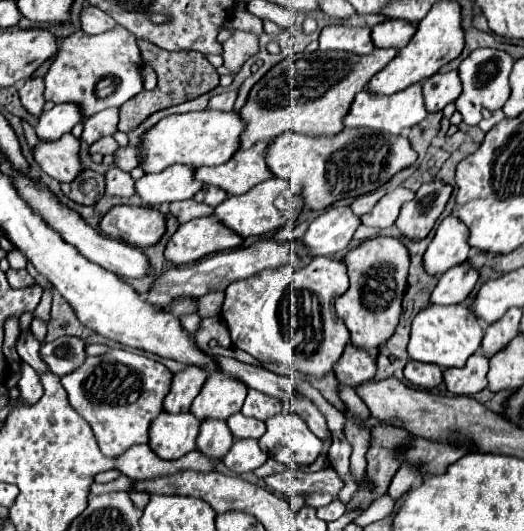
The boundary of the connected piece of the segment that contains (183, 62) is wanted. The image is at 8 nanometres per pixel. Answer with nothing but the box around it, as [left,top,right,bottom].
[117,39,220,131]

